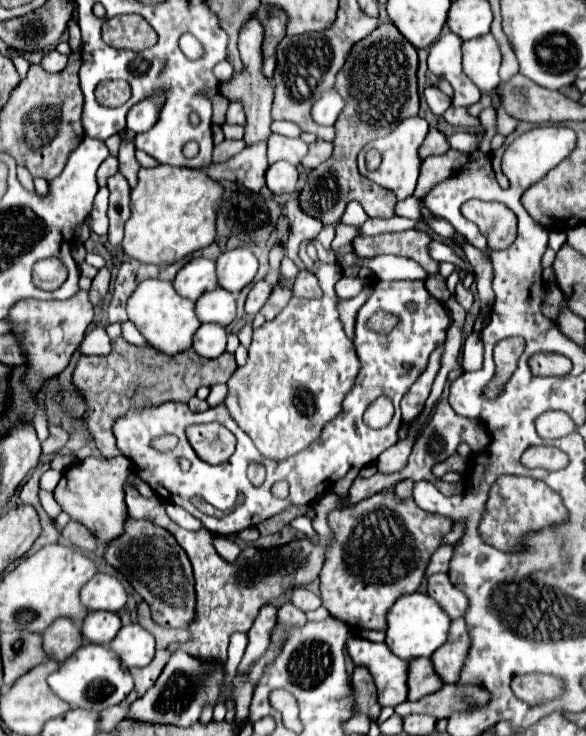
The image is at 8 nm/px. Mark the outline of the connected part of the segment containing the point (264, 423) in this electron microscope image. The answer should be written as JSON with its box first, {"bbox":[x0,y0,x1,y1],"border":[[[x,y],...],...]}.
{"bbox":[225,264,359,460],"border":[[[319,264],[323,298],[300,300],[292,296],[285,310],[271,322],[265,322],[259,330],[253,332],[253,342],[249,346],[249,360],[243,368],[237,368],[229,378],[229,394],[225,406],[229,408],[233,420],[239,428],[253,440],[261,456],[271,460],[287,460],[309,448],[311,442],[317,442],[321,430],[331,422],[343,406],[345,396],[355,386],[359,374],[359,358],[353,342],[345,336],[343,324],[339,320],[339,296],[335,292],[335,282],[343,276],[343,270],[337,264]]]}

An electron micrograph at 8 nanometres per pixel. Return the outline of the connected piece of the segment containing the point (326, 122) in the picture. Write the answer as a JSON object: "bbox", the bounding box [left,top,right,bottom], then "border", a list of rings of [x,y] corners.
{"bbox":[311,88,345,126],"border":[[[331,88],[331,90],[323,92],[323,96],[313,104],[311,116],[321,126],[333,126],[337,116],[341,114],[343,106],[345,106],[345,100],[341,98],[341,94],[335,88]]]}

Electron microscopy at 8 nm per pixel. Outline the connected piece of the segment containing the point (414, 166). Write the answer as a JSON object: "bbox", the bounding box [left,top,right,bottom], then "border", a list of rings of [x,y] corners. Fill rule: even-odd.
{"bbox":[359,116,429,200],"border":[[[415,116],[415,118],[405,120],[389,136],[385,136],[383,140],[375,140],[375,142],[367,144],[367,148],[363,148],[363,154],[359,154],[359,172],[363,172],[363,176],[373,180],[375,184],[381,184],[383,188],[393,190],[399,200],[409,198],[413,194],[413,190],[415,190],[417,176],[419,176],[419,164],[421,164],[421,158],[417,156],[417,148],[421,146],[421,142],[427,136],[427,132],[429,132],[429,126],[427,126],[427,122],[423,118]],[[369,150],[377,150],[381,154],[381,158],[383,158],[381,166],[377,170],[369,170],[365,166],[365,154]]]}

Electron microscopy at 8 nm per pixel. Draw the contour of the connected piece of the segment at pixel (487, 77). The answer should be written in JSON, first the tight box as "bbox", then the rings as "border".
{"bbox":[463,32,501,92],"border":[[[491,32],[463,44],[463,72],[481,92],[493,92],[499,86],[499,66],[501,50]]]}

